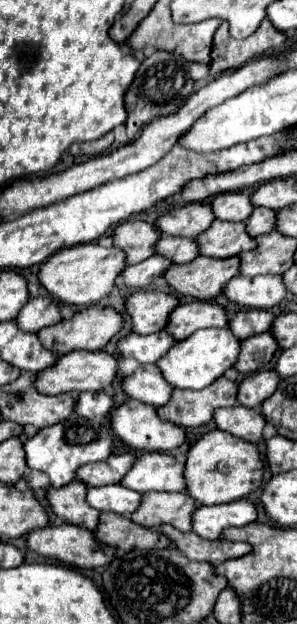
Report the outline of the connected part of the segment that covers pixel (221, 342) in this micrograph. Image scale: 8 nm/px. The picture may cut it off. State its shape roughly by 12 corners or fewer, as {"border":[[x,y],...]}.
{"border":[[228,328],[176,342],[156,366],[172,388],[202,390],[232,368]]}

